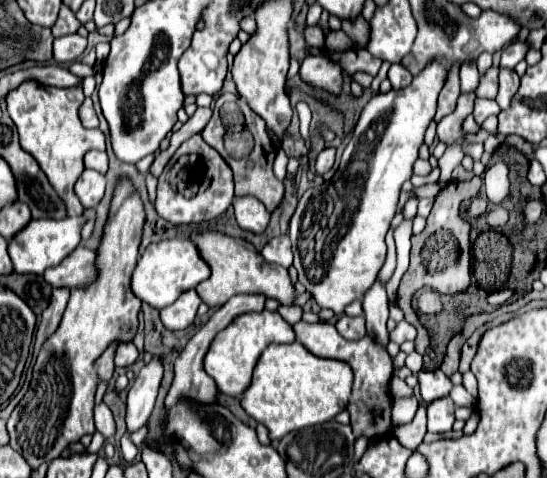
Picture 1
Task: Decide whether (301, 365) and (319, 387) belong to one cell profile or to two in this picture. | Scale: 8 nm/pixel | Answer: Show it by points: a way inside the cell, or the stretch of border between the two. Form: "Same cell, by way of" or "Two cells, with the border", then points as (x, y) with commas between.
Same cell, by way of (306, 380)

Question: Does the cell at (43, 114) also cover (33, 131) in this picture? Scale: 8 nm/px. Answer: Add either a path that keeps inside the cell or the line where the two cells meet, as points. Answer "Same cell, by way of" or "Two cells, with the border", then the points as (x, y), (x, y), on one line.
Same cell, by way of (40, 123)

